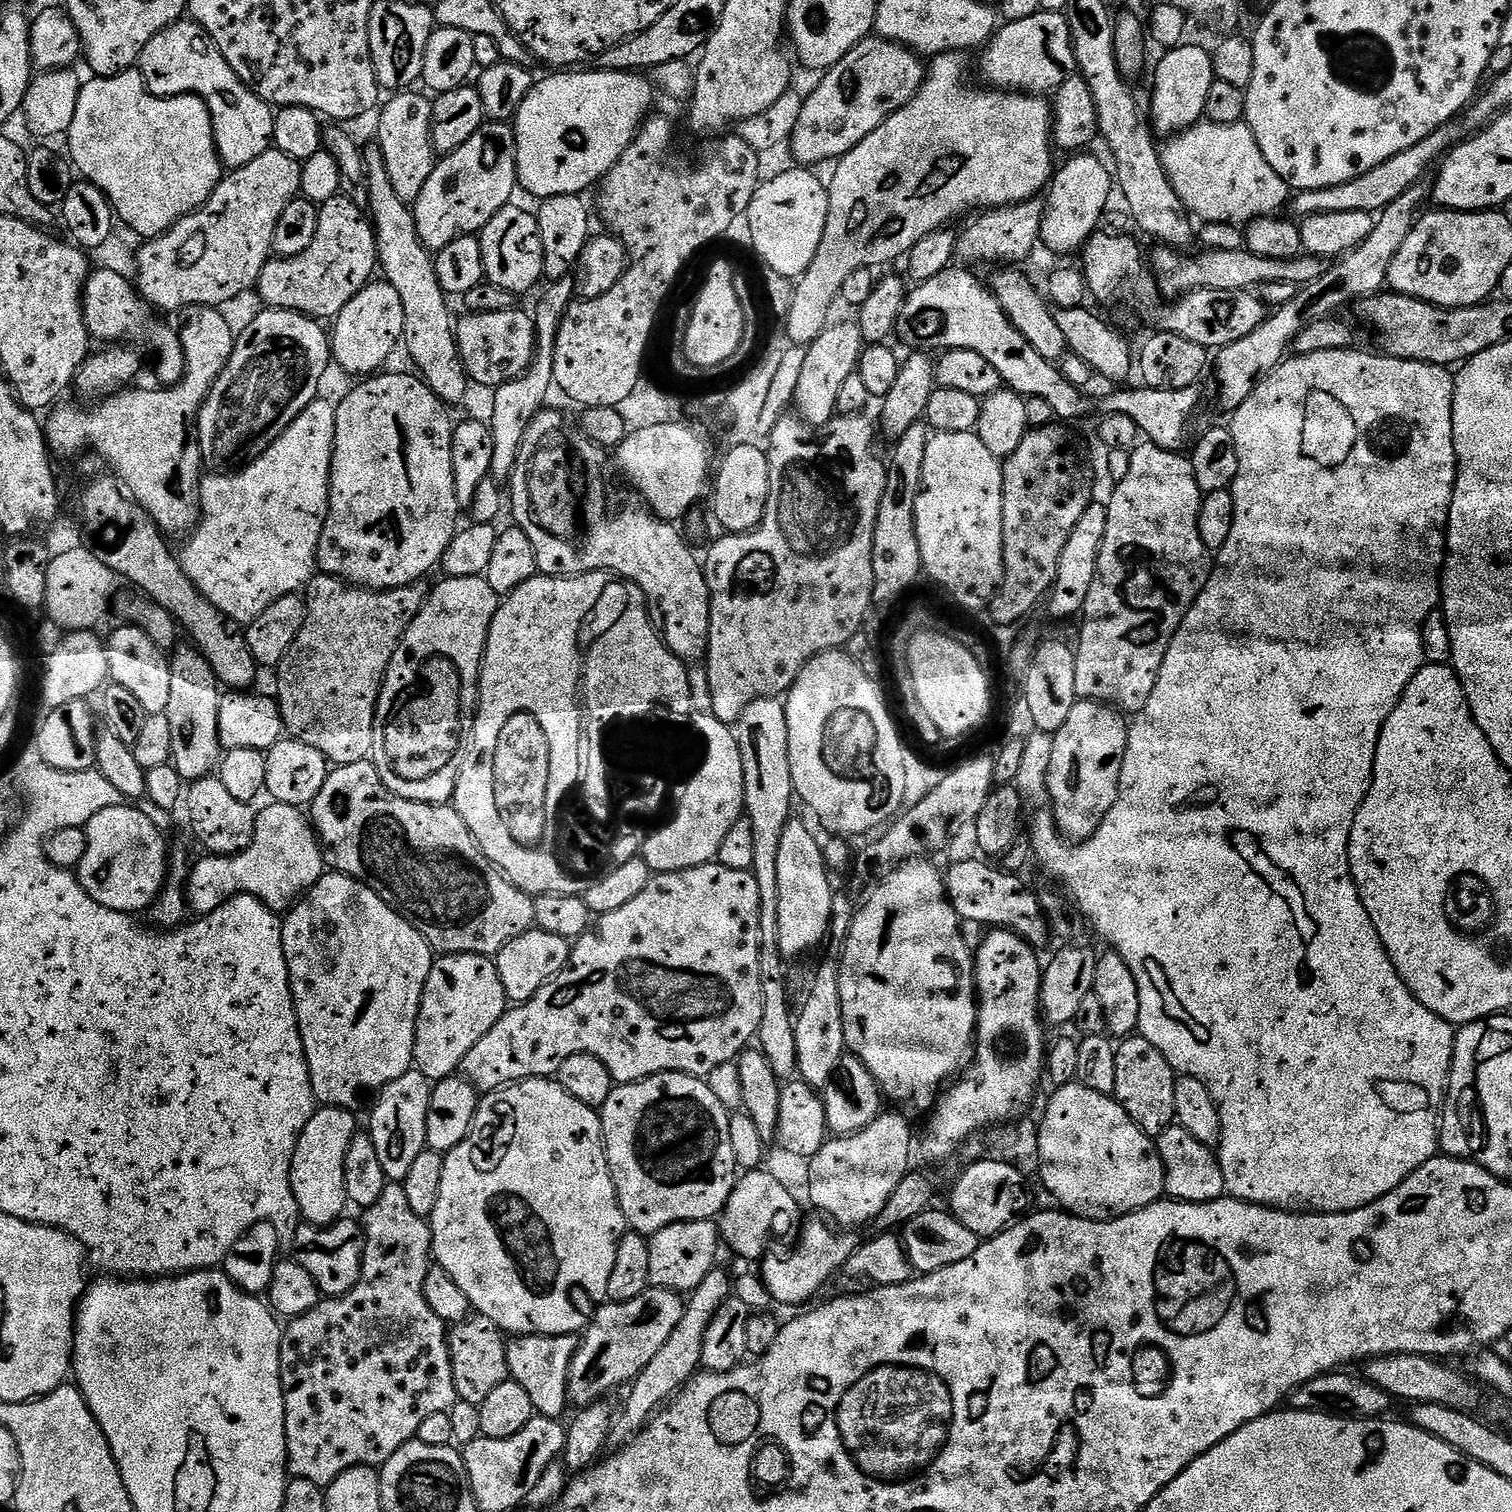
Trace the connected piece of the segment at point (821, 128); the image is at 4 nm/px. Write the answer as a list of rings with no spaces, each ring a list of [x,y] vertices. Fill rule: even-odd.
[[[869,38],[854,46],[854,50],[846,54],[846,58],[842,58],[821,75],[824,77],[821,78],[820,85],[804,96],[802,114],[799,115],[790,139],[792,156],[796,159],[793,161],[800,166],[816,166],[812,164],[824,164],[827,160],[835,162],[845,156],[851,148],[858,146],[858,142],[862,142],[862,138],[866,138],[866,134],[874,131],[885,116],[906,106],[906,102],[910,102],[914,94],[918,94],[925,71],[925,61],[917,53],[902,44],[895,44],[893,40]]]

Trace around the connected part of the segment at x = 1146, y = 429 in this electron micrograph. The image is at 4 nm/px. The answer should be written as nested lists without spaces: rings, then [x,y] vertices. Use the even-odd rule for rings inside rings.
[[[1199,387],[1183,388],[1182,390],[1158,390],[1157,388],[1124,388],[1121,392],[1112,392],[1101,402],[1101,413],[1125,415],[1135,422],[1139,435],[1147,443],[1158,446],[1162,450],[1180,452],[1188,440],[1188,427],[1192,424],[1192,415],[1200,404]]]

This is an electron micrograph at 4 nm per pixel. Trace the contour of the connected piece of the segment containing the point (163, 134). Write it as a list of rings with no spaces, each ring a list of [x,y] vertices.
[[[138,70],[120,72],[117,76],[92,78],[89,84],[87,81],[80,89],[78,110],[74,110],[74,122],[70,122],[70,130],[66,133],[67,140],[69,152],[67,152],[67,155],[70,157],[75,171],[79,175],[81,172],[84,175],[81,177],[87,183],[98,186],[98,190],[104,192],[104,195],[112,203],[112,211],[118,217],[119,223],[121,220],[126,227],[133,228],[138,235],[144,236],[140,238],[160,236],[163,232],[175,226],[182,217],[190,215],[191,212],[198,211],[210,198],[212,191],[220,185],[222,179],[222,165],[220,155],[216,152],[214,126],[210,118],[210,110],[206,106],[204,99],[200,96],[155,96],[153,92],[148,91],[144,87],[144,79]]]

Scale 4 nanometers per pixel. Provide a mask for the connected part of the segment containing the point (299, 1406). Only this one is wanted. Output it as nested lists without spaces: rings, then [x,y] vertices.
[[[396,1182],[385,1183],[382,1198],[378,1198],[378,1202],[363,1209],[362,1215],[364,1215],[364,1220],[362,1219],[364,1261],[358,1282],[345,1296],[321,1299],[320,1303],[314,1306],[314,1310],[295,1317],[289,1323],[292,1325],[289,1328],[287,1325],[283,1329],[280,1338],[280,1377],[282,1378],[282,1394],[286,1406],[288,1474],[289,1477],[298,1480],[314,1482],[323,1489],[327,1489],[328,1485],[334,1482],[334,1478],[338,1478],[351,1468],[383,1466],[403,1444],[408,1444],[416,1439],[418,1426],[422,1426],[424,1419],[431,1418],[432,1415],[439,1412],[447,1412],[458,1399],[452,1377],[452,1363],[448,1353],[446,1326],[440,1321],[438,1314],[434,1314],[434,1310],[430,1310],[424,1293],[426,1274],[434,1264],[431,1223],[425,1217],[414,1214],[414,1209],[410,1207],[410,1201],[406,1199],[406,1190]]]

